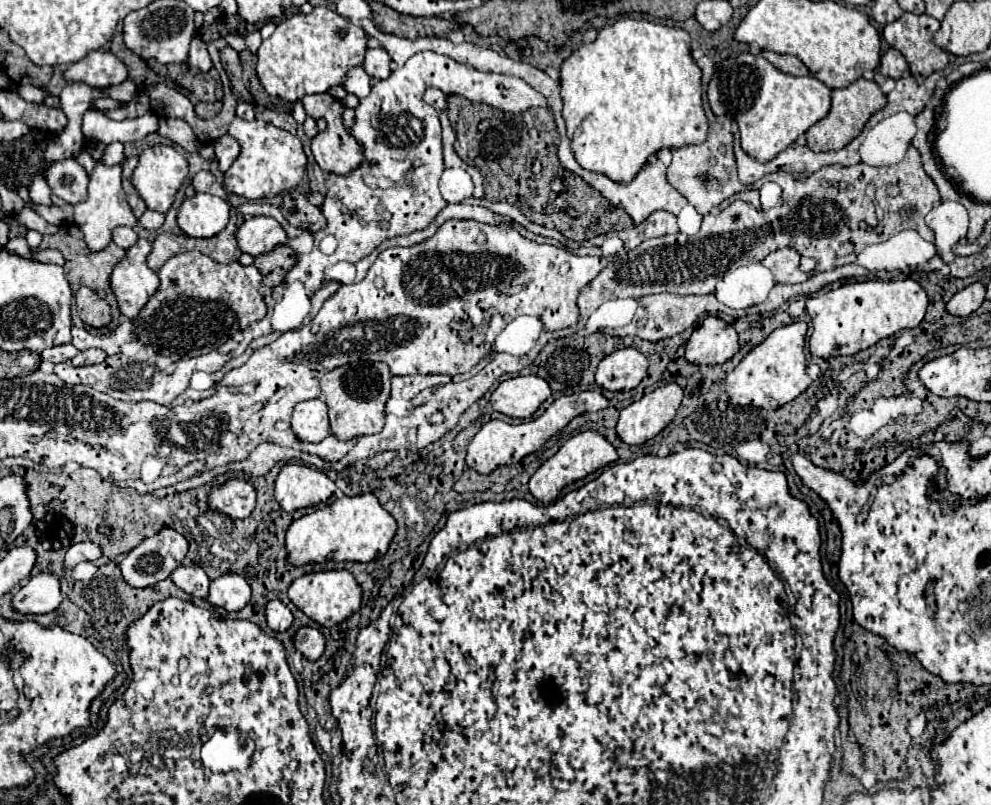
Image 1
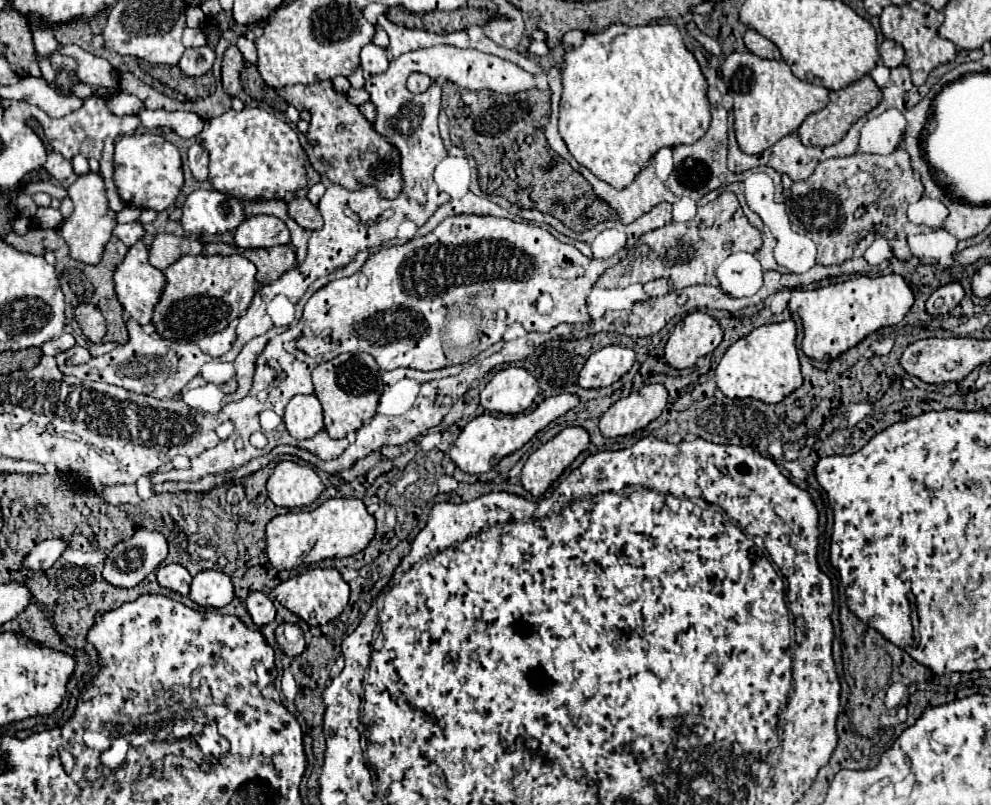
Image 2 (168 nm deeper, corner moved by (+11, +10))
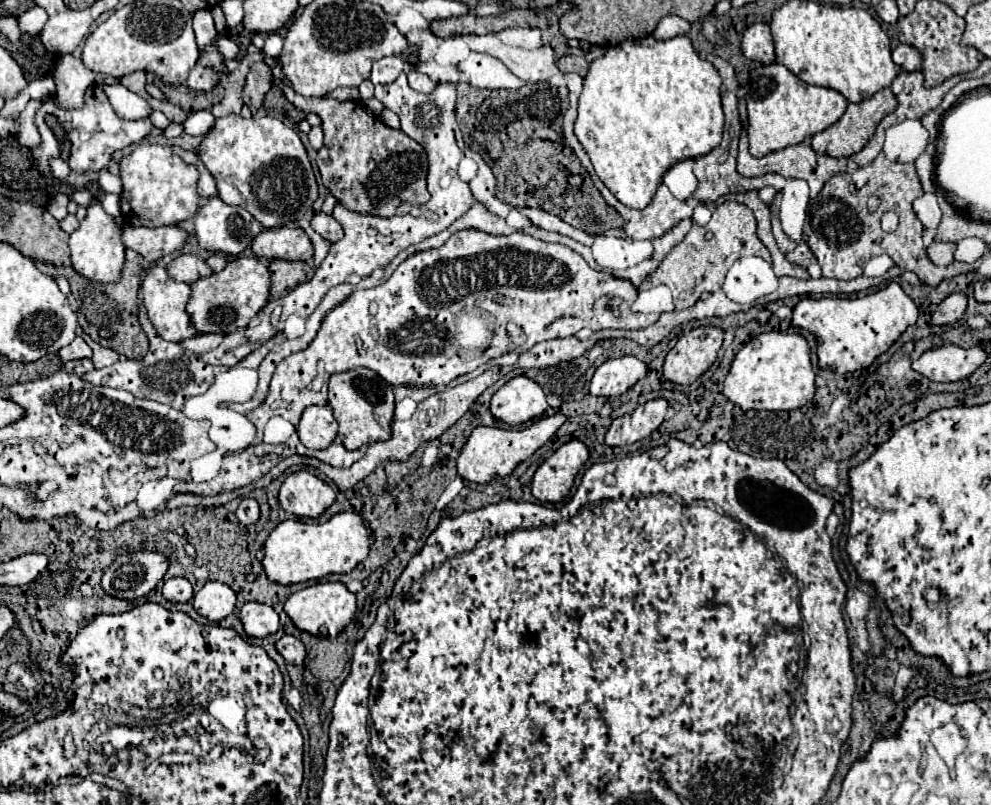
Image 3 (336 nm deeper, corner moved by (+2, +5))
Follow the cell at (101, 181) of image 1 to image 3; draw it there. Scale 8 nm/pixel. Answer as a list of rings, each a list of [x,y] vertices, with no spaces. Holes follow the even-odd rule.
[[[97,199],[91,203],[91,207],[87,207],[87,217],[81,221],[81,227],[71,233],[69,247],[73,269],[81,277],[93,283],[117,283],[121,279],[121,269],[125,263],[125,245],[121,243],[121,229],[117,227],[115,219],[103,211]]]

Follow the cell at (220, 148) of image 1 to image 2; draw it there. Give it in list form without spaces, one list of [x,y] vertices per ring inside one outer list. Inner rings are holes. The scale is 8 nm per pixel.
[[[196,140],[190,150],[188,150],[188,162],[190,162],[190,170],[194,174],[196,180],[206,180],[208,178],[208,160],[210,154],[208,150],[202,146],[200,140]]]

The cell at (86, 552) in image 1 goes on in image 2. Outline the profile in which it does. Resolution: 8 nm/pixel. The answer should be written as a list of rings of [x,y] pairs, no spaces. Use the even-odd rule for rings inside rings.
[[[52,538],[40,542],[28,556],[26,556],[26,568],[30,570],[44,570],[50,568],[66,550],[68,550],[68,540],[62,538]]]

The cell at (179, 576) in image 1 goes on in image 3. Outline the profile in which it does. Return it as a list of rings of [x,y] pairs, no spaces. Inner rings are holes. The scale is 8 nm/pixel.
[[[175,577],[163,583],[163,597],[173,603],[187,603],[193,597],[193,587],[187,579]]]

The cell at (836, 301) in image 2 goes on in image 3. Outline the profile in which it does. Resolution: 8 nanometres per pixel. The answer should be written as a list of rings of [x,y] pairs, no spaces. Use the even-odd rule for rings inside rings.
[[[889,283],[877,293],[865,297],[805,297],[793,307],[791,325],[815,335],[819,367],[835,373],[851,373],[869,367],[881,353],[885,353],[901,333],[917,321],[917,307],[899,283]]]

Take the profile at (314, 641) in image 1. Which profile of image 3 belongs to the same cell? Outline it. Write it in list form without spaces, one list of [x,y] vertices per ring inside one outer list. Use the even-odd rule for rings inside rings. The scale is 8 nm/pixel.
[[[283,635],[277,643],[275,643],[275,649],[279,651],[279,655],[291,663],[291,665],[301,665],[303,659],[305,659],[305,647],[301,643],[301,639],[297,637],[291,637],[291,635]]]

